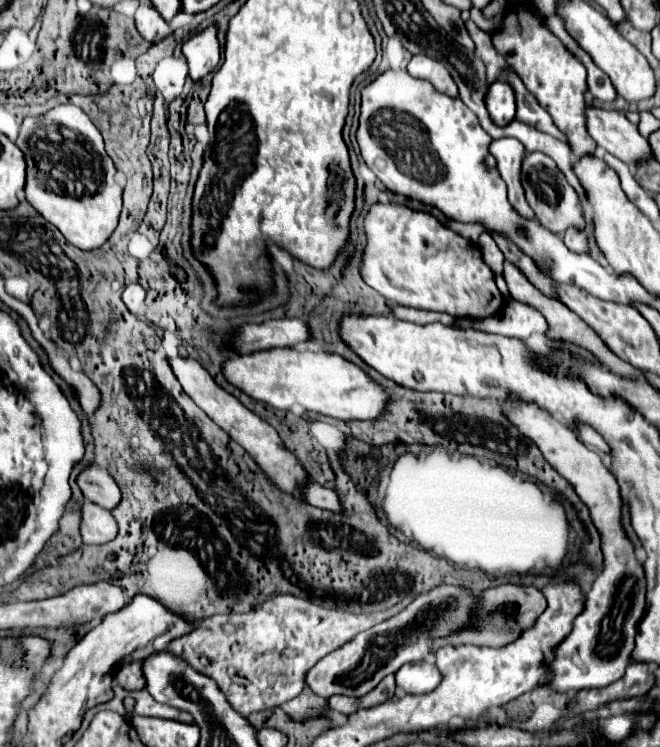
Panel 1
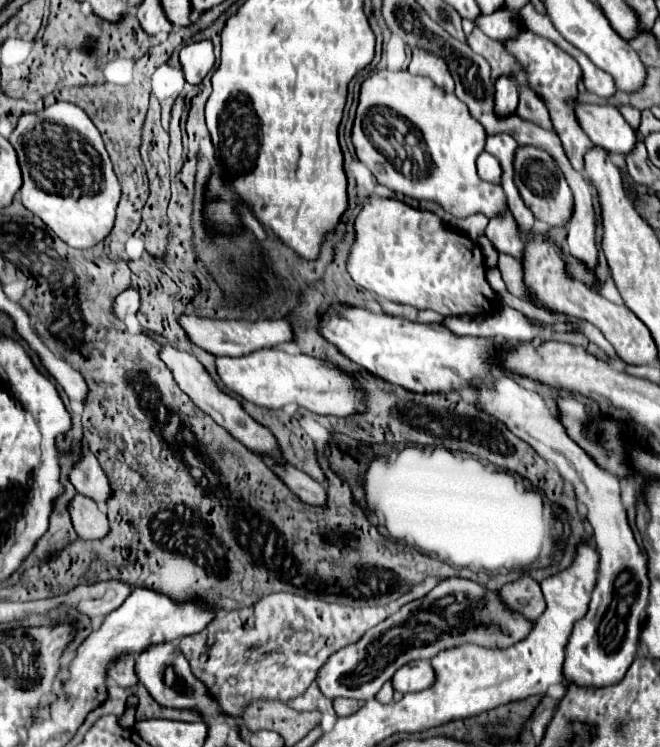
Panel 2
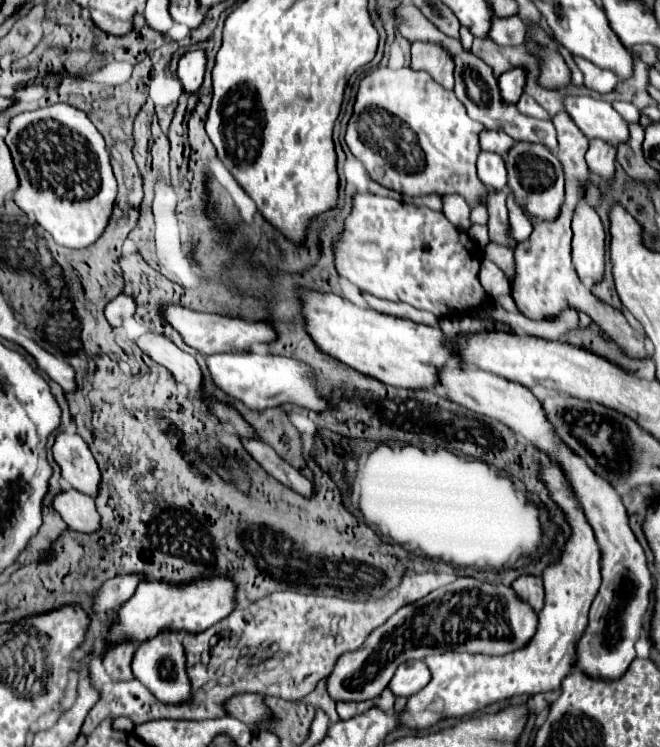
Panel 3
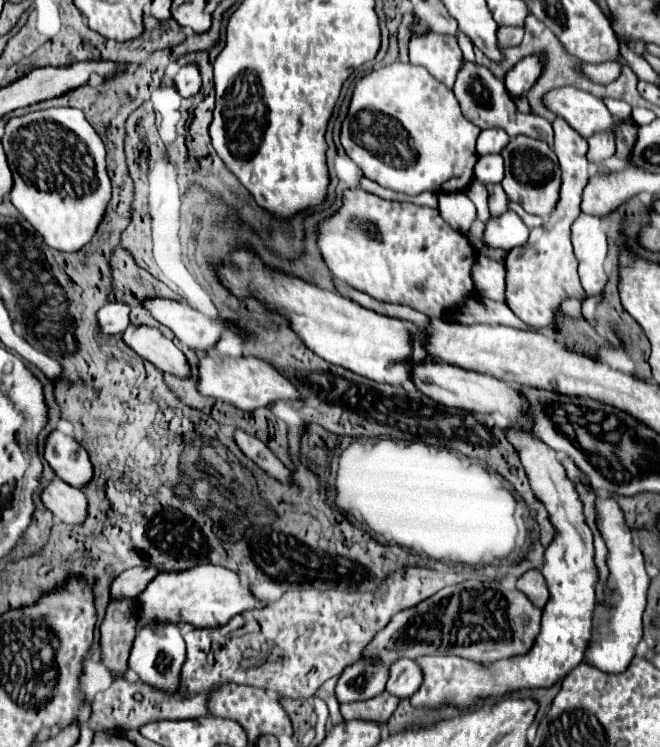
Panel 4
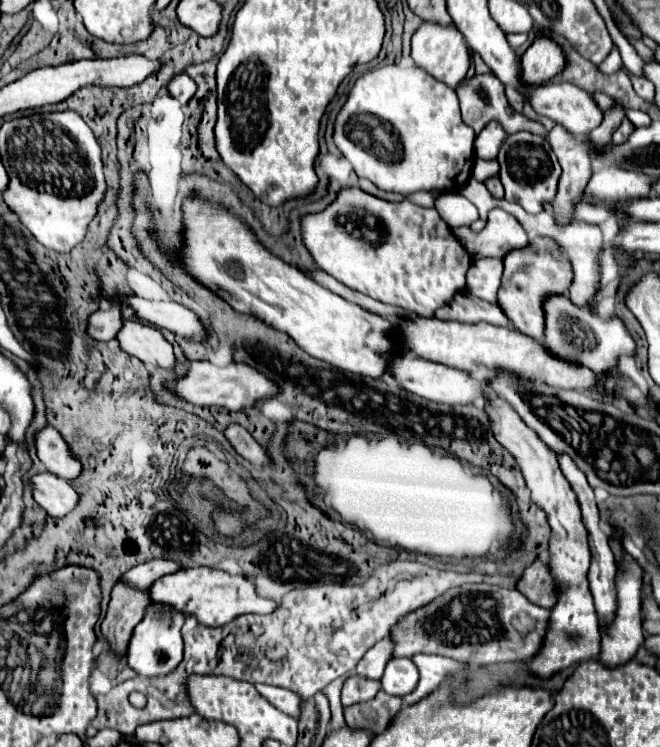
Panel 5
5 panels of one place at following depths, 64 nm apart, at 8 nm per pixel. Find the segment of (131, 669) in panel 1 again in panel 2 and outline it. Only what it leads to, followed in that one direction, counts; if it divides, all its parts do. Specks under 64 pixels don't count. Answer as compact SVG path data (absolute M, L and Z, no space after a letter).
M124 654L118 656L110 666L108 666L108 678L114 680L122 688L130 688L138 684L138 676L134 672L134 656Z

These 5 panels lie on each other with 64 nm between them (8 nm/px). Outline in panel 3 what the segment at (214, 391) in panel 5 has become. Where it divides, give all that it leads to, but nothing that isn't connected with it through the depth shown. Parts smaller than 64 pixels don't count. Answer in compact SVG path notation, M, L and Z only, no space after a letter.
M212 354L206 358L208 376L216 388L224 394L240 400L250 410L264 410L282 404L296 404L308 410L320 408L320 398L316 396L316 376L312 368L296 364L296 360L284 360L284 356L272 354Z

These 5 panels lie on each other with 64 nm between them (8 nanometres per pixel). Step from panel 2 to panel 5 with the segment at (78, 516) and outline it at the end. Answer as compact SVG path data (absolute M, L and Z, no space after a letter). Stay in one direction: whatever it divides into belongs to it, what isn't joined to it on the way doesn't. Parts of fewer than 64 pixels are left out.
M40 472L28 478L36 504L40 504L50 516L66 516L78 502L76 490L64 480L50 472Z

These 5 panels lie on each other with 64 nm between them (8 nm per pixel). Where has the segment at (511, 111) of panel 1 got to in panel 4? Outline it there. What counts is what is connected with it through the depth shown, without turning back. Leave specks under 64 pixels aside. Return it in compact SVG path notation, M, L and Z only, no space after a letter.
M530 54L522 58L508 74L506 74L506 88L510 96L520 96L526 88L532 88L536 80L542 76L544 60L538 54Z

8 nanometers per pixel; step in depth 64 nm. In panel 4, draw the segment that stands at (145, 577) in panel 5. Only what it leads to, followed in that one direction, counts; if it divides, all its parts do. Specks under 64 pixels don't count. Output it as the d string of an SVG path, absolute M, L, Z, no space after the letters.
M136 566L114 578L110 596L138 596L162 572L158 566Z

